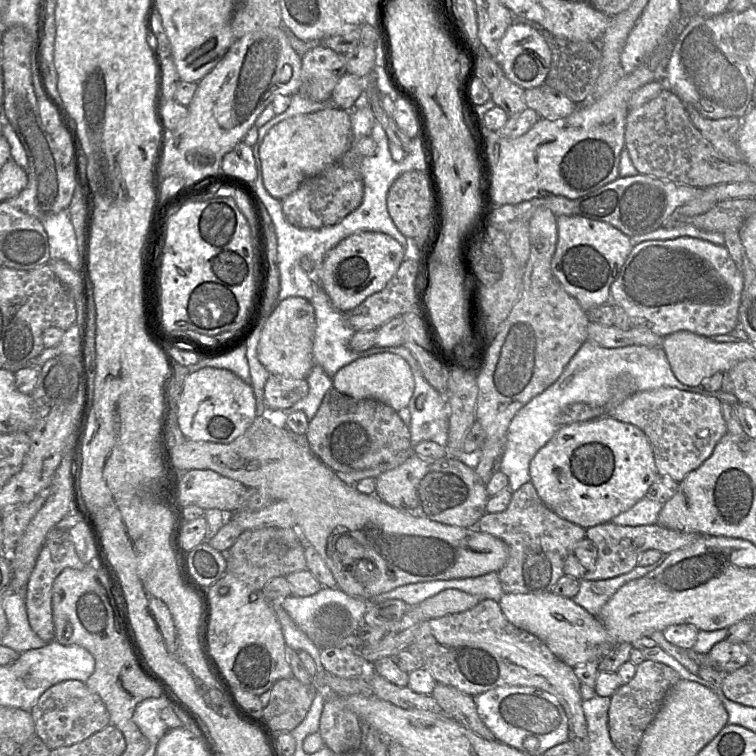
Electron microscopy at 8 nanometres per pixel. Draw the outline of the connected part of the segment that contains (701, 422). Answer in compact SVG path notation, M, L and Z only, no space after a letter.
M672 387L639 391L607 415L639 427L651 444L659 475L668 475L677 482L698 468L727 432L717 397Z

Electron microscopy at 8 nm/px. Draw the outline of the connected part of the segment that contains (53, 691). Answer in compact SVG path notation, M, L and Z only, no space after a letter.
M66 680L48 688L31 713L36 735L50 750L79 743L110 724L109 713L100 696L79 680Z

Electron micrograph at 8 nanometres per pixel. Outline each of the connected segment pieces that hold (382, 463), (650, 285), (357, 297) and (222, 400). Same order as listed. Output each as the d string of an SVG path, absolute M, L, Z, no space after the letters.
M334 387L324 395L316 414L308 422L305 435L312 453L333 470L341 482L350 486L364 478L376 479L383 472L401 465L414 454L409 426L401 420L395 409L376 399L352 398Z
M691 238L652 240L634 245L617 278L610 287L610 302L624 309L632 326L642 326L665 337L685 330L712 337L729 334L739 324L738 310L743 279L725 245Z
M356 232L326 254L321 271L323 289L337 310L348 312L368 296L380 291L405 258L405 248L393 237L382 232Z
M204 367L189 373L177 399L178 427L183 436L192 441L230 443L242 435L258 415L251 384L222 368Z

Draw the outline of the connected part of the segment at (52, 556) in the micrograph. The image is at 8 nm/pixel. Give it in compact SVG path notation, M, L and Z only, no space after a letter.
M72 513L48 532L26 587L25 605L29 624L39 638L47 644L55 640L52 613L52 588L55 579L65 568L83 569L87 566L77 555L75 546L70 538L69 529L77 522L78 519Z

